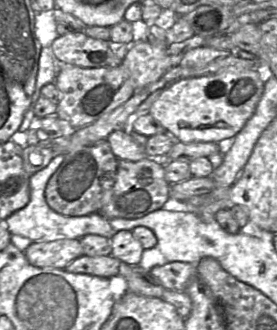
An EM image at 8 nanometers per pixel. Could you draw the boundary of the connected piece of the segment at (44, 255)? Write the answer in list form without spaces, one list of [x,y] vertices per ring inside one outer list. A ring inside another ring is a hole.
[[[79,239],[36,241],[24,251],[29,263],[38,268],[65,269],[70,263],[84,255]]]

